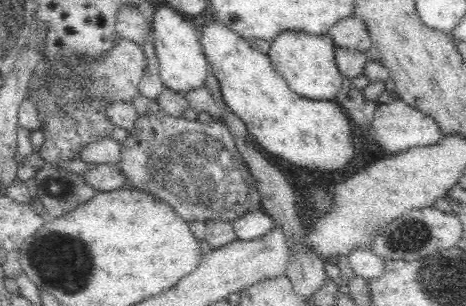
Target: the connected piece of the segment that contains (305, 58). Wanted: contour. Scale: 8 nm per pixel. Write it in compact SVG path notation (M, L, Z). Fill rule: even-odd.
M289 30L280 33L271 42L268 57L275 71L287 81L294 93L314 101L330 101L335 99L343 82L343 75L335 61L335 49L328 35L310 35Z

